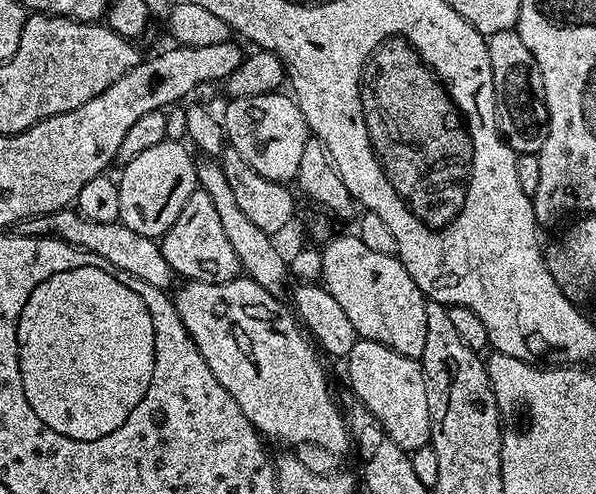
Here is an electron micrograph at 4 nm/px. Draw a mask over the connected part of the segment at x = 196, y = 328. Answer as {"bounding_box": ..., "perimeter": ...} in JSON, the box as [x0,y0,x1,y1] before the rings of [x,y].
{"bounding_box":[172,277,350,455],"perimeter":[[[238,277],[226,283],[185,281],[180,285],[182,287],[176,288],[177,295],[174,294],[172,300],[185,332],[191,341],[195,341],[199,353],[203,353],[203,361],[207,361],[211,373],[215,373],[215,381],[219,381],[219,385],[231,393],[235,405],[243,409],[243,417],[251,421],[258,433],[266,440],[290,443],[293,447],[310,443],[333,455],[350,450],[349,428],[345,426],[345,417],[342,408],[335,402],[335,395],[333,399],[329,375],[321,364],[322,356],[315,350],[296,314],[288,306],[281,307],[282,300],[278,296],[248,277]]]}

